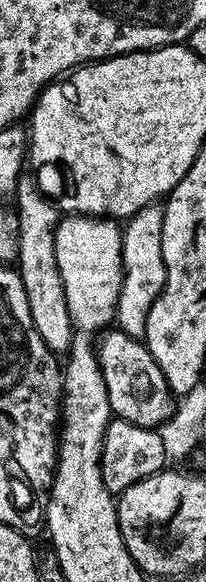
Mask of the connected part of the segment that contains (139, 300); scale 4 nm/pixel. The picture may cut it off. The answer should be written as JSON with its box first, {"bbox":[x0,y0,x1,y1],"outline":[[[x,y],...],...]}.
{"bbox":[115,204,166,339],"outline":[[[163,204],[142,207],[134,216],[127,218],[122,225],[122,291],[116,304],[115,324],[119,332],[137,339],[143,338],[146,331],[147,315],[154,307],[154,299],[166,283],[166,263],[162,259],[162,223],[164,222]]]}

